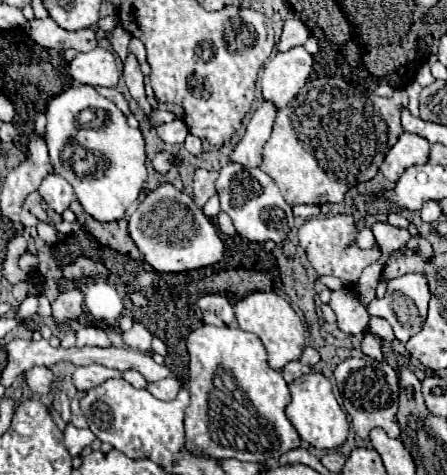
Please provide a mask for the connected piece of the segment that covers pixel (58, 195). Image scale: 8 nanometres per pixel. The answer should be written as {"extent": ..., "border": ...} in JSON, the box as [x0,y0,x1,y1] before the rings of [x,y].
{"extent":[38,173,74,213],"border":[[[56,173],[44,177],[38,193],[48,203],[48,207],[52,207],[56,213],[64,213],[68,209],[68,205],[72,203],[72,199],[74,199],[72,185]]]}

